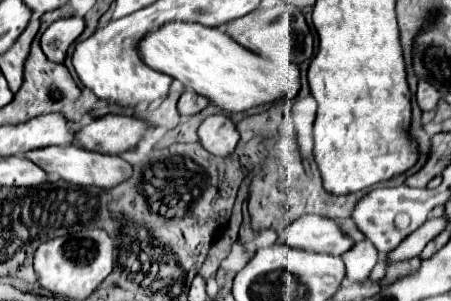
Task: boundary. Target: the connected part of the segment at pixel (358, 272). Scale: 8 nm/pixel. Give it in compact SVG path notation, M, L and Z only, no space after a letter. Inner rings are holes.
M370 240L356 242L352 250L348 250L344 256L346 275L352 278L352 282L362 284L368 280L370 273L378 261L378 251Z

